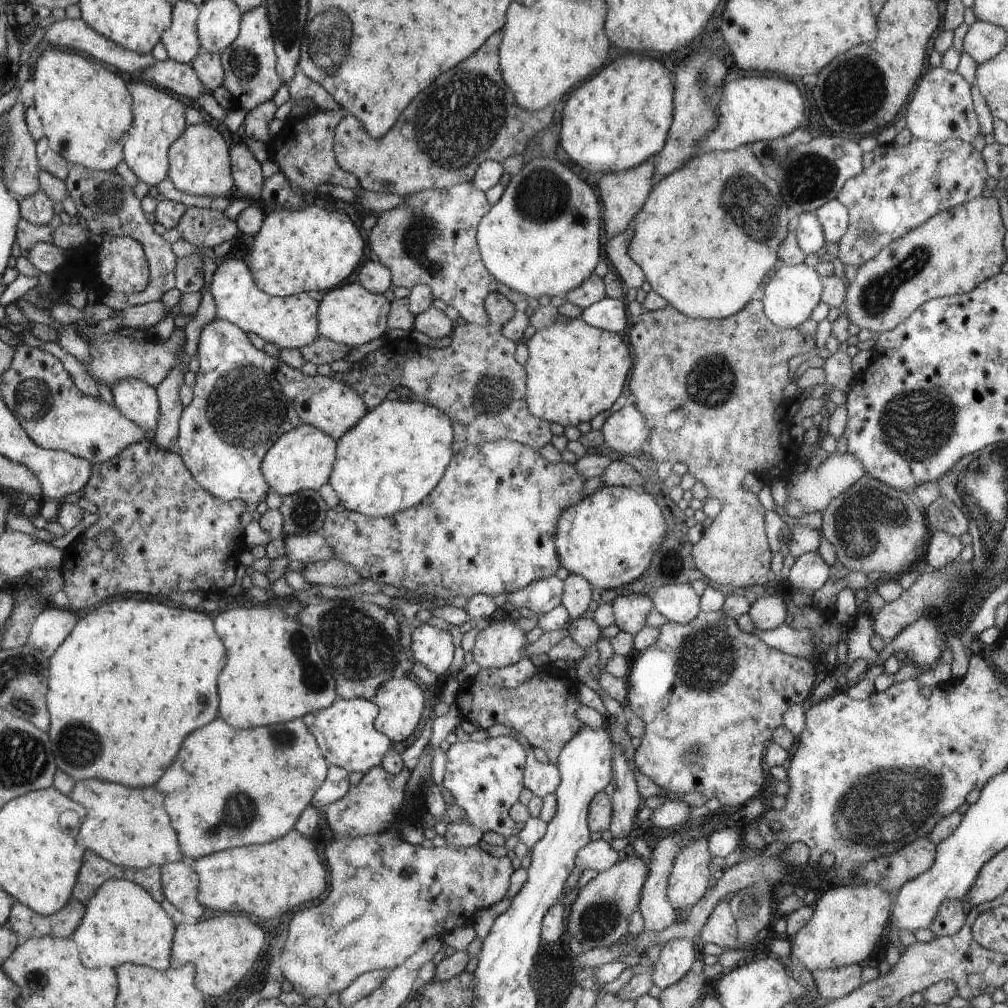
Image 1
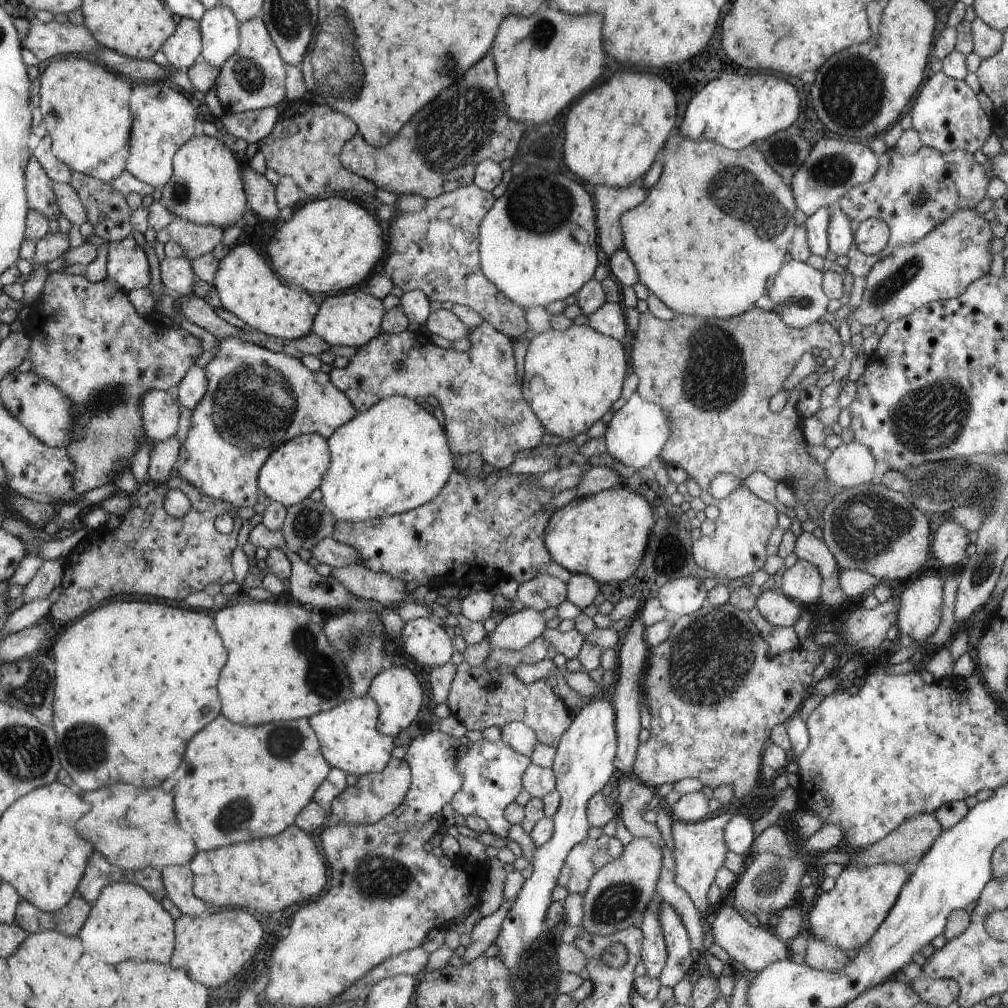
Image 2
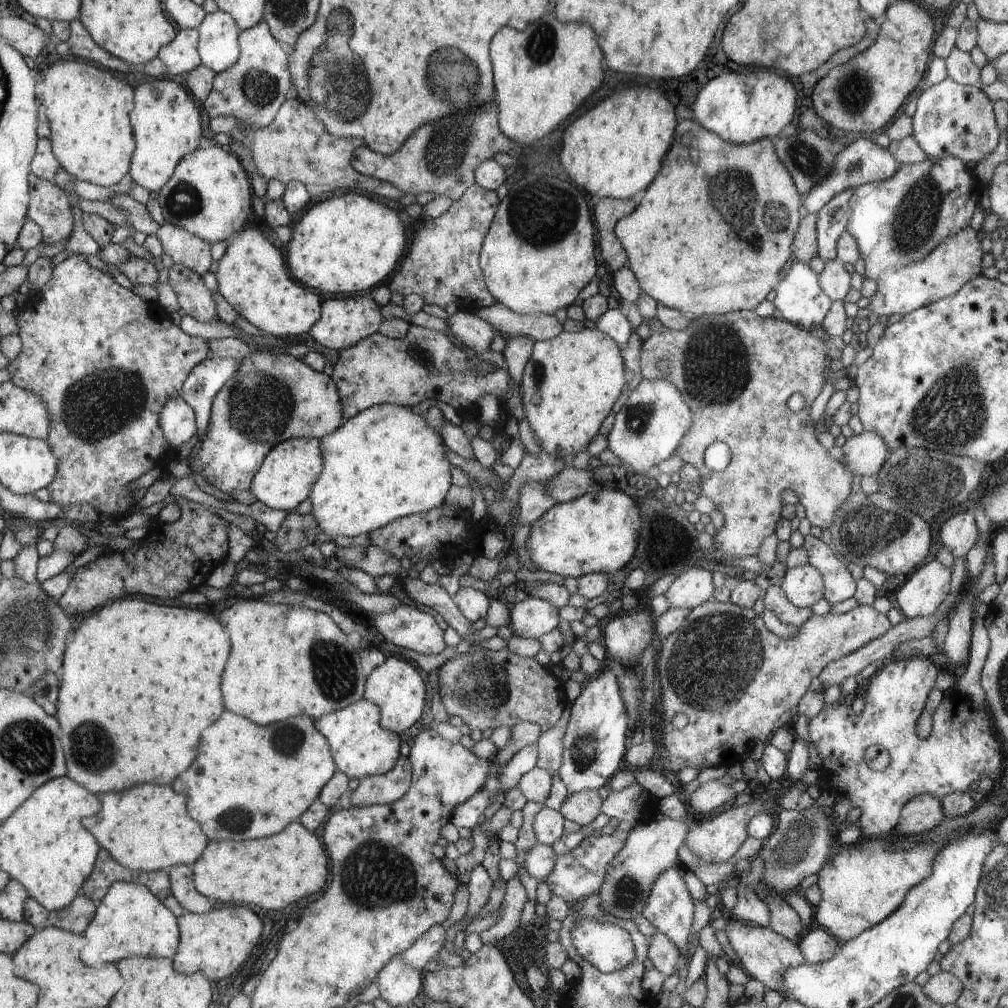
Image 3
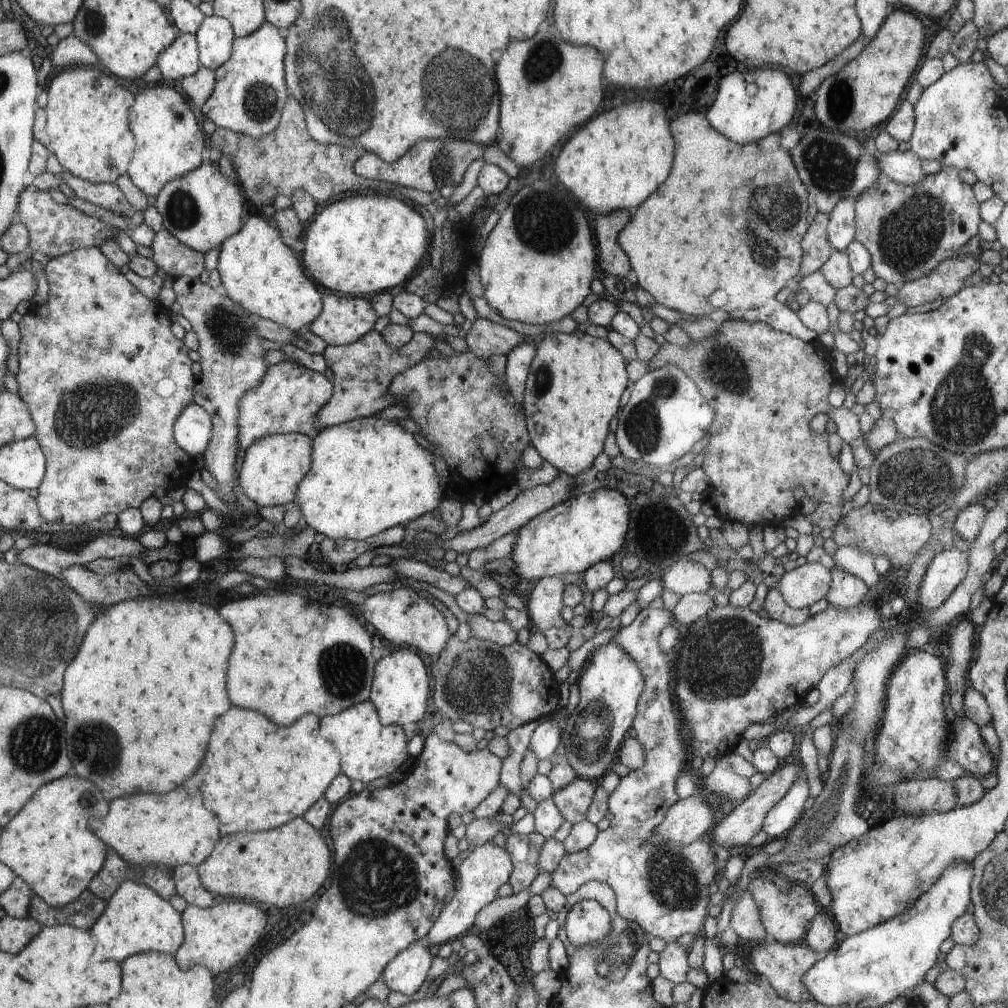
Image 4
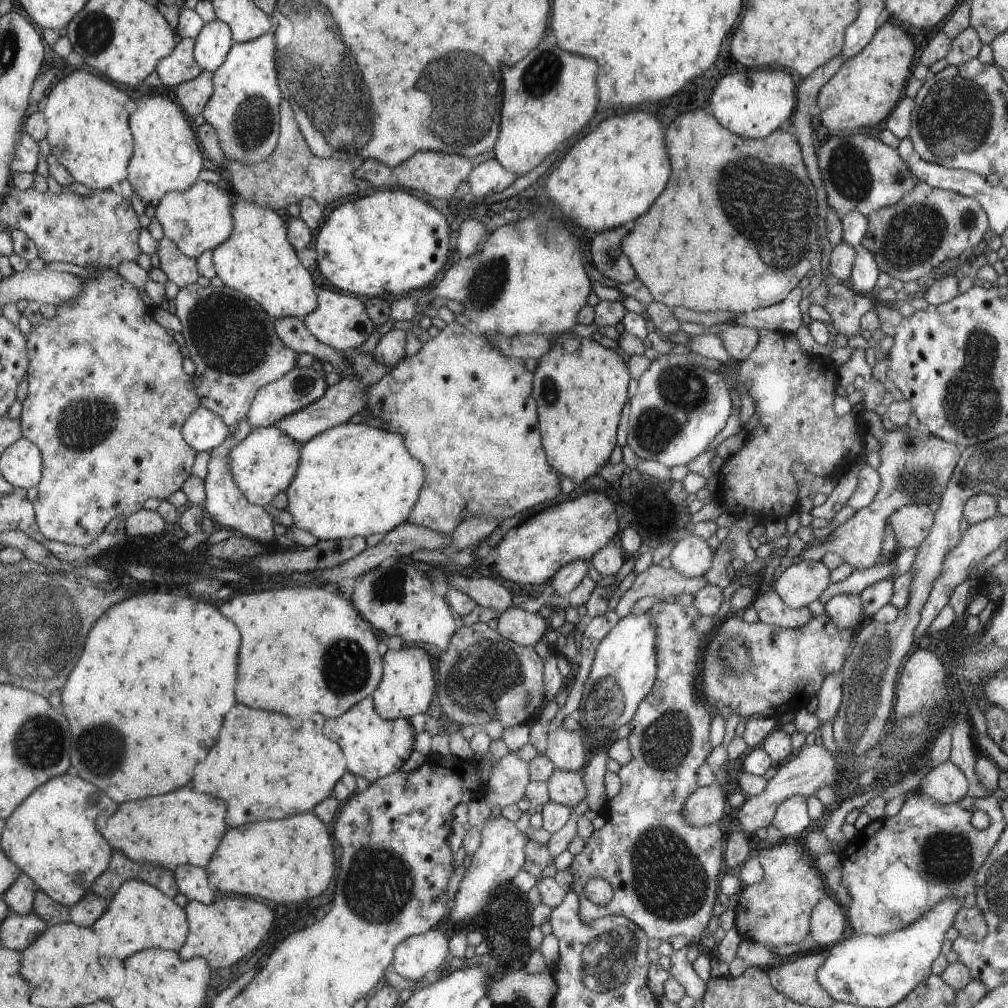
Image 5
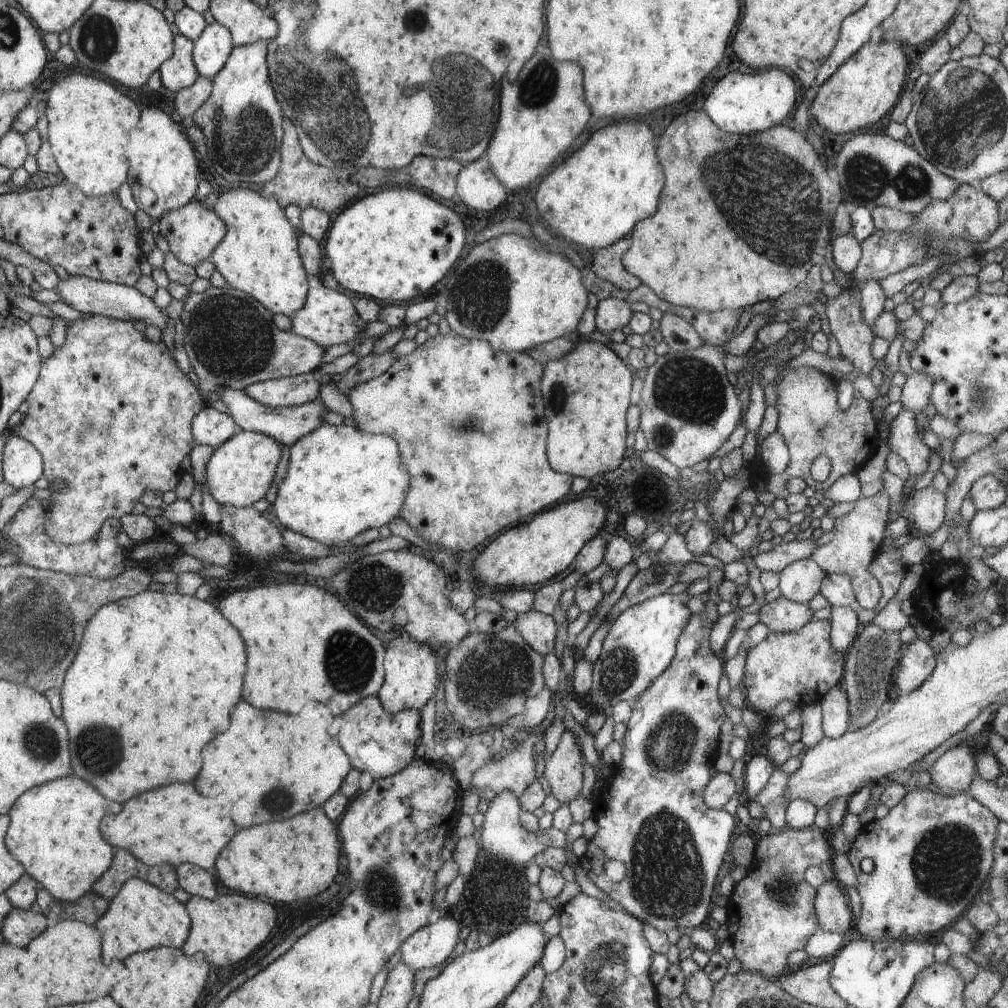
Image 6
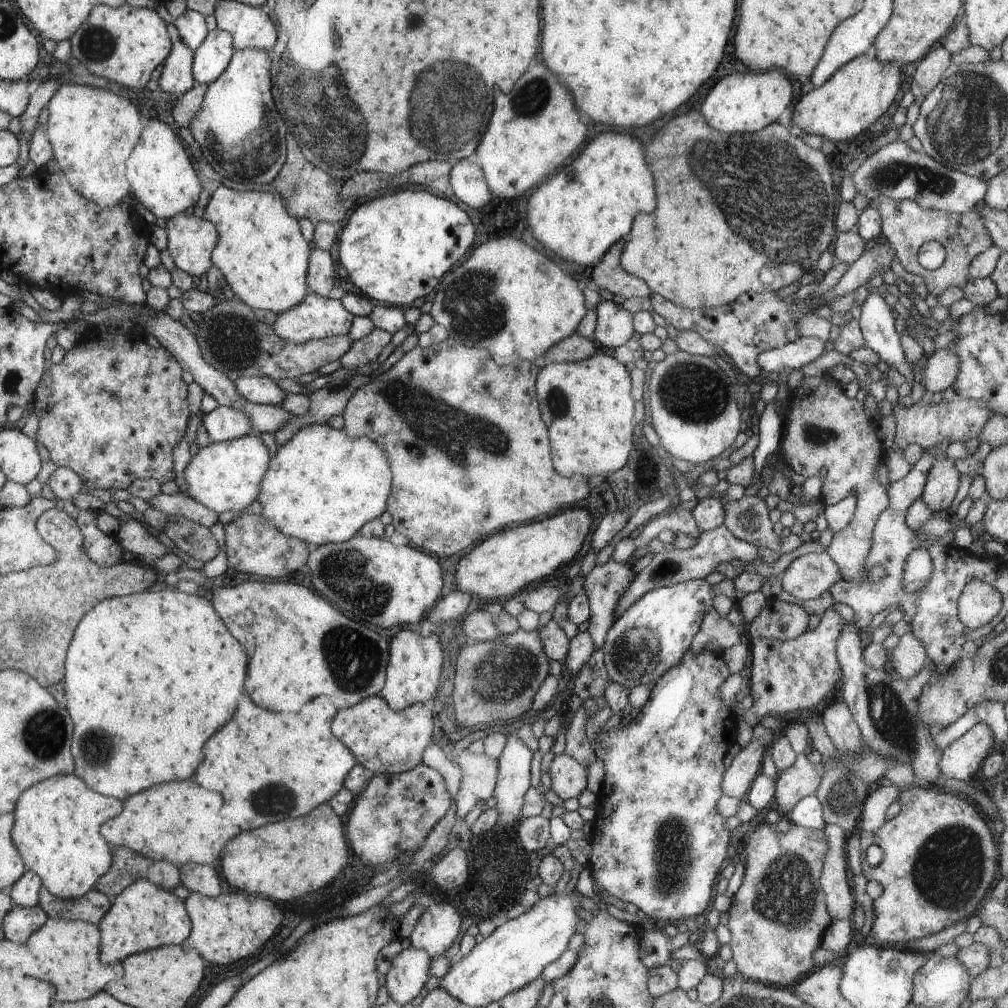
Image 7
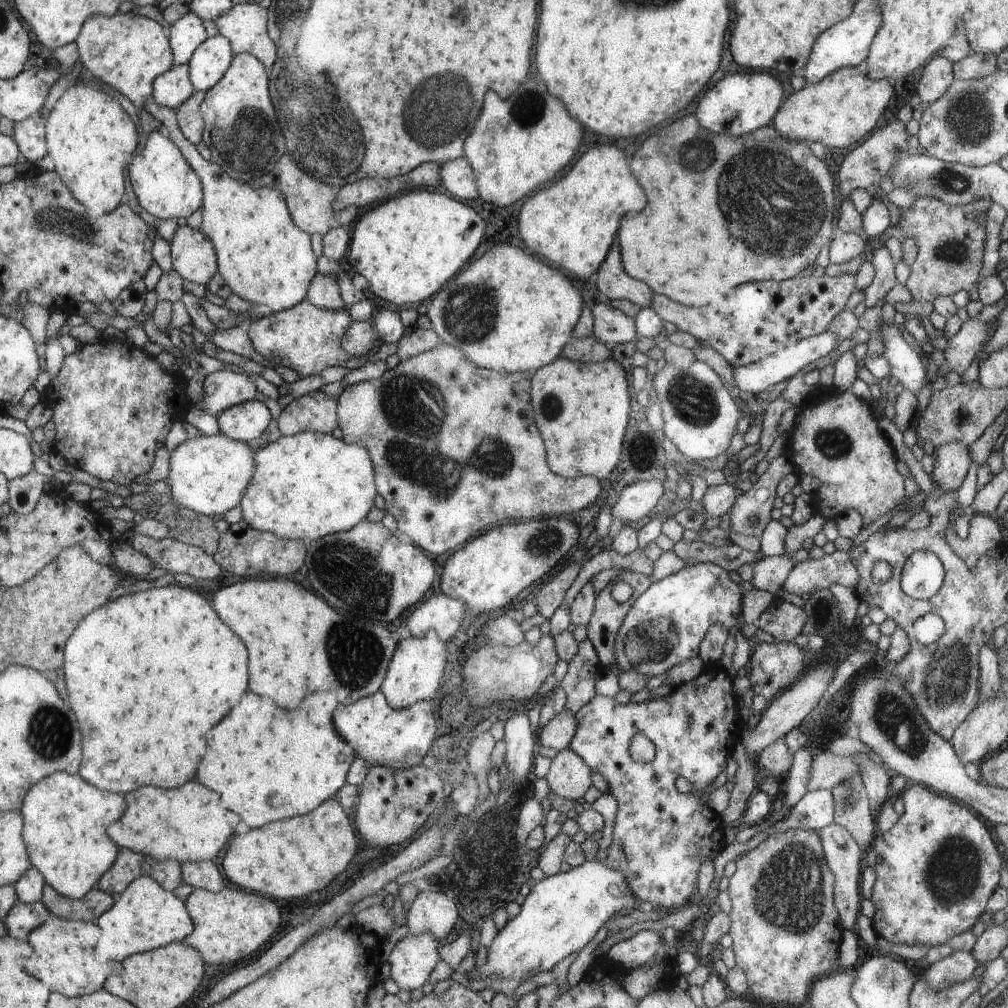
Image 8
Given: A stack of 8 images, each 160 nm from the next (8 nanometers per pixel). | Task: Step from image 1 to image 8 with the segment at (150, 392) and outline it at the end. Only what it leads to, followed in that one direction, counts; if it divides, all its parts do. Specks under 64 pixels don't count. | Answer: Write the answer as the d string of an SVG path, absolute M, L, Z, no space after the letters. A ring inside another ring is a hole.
M254 399L224 409L216 418L220 433L229 439L247 443L262 434L271 416L265 403Z

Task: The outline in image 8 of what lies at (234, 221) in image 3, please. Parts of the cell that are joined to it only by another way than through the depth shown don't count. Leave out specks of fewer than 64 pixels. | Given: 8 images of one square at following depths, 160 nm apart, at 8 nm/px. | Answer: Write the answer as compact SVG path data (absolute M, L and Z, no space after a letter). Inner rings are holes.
M178 227L171 244L173 269L188 282L208 285L217 271L215 245L203 230Z

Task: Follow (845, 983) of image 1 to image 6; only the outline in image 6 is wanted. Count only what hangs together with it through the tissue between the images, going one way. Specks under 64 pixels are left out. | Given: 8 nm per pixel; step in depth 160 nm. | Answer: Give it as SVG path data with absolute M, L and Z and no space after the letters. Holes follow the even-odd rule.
M836 879L824 881L814 899L819 929L831 933L845 932L852 926L852 911L843 885Z

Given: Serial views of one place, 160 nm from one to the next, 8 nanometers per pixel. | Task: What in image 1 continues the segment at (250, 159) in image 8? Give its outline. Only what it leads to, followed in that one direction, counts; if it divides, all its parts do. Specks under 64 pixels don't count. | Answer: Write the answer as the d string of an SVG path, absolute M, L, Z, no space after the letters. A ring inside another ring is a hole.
M265 5L247 10L242 16L242 30L232 44L220 52L225 70L223 86L230 92L234 107L248 113L258 104L272 100L282 81L276 72L277 56L275 51L272 22Z

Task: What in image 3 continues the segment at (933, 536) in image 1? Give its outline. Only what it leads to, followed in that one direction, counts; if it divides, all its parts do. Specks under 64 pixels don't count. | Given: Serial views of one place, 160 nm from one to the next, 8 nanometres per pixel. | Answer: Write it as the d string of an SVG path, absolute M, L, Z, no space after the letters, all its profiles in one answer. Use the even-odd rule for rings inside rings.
M973 510L950 517L940 528L942 547L946 547L955 559L966 557L978 538Z

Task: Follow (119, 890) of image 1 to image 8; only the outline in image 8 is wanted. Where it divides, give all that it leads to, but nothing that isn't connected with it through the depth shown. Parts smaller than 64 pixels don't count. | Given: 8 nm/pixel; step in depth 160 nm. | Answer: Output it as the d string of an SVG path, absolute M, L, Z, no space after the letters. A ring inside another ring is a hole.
M143 875L135 878L115 904L96 922L102 930L98 944L98 956L102 960L122 962L134 953L159 949L173 942L180 942L193 931L191 916L173 891L168 891L156 879Z

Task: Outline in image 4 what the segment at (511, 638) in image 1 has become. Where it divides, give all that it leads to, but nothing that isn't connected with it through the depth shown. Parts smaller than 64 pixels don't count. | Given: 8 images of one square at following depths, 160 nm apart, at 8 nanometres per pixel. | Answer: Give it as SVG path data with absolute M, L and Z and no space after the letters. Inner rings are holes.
M548 577L541 578L535 588L532 588L530 592L530 598L526 601L526 610L528 612L529 622L532 622L534 626L538 629L538 632L546 632L548 628L563 628L565 623L564 619L560 615L560 610L563 607L563 592L568 586L562 581L563 577Z

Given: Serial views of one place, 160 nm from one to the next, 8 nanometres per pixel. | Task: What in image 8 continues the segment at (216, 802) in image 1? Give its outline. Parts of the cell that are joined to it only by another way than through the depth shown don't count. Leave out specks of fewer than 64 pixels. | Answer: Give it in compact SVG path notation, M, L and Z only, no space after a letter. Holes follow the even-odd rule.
M248 692L244 696L244 702L240 702L240 706L236 706L236 710L228 714L228 718L208 730L208 752L198 764L196 780L204 782L204 786L212 786L212 790L220 794L220 802L224 802L228 810L236 810L236 814L244 818L248 828L258 828L274 820L312 812L324 800L334 798L347 784L350 765L358 757L354 749L334 730L332 710L336 706L338 702L334 694L316 692L304 698L304 706L288 712L276 708L272 700Z

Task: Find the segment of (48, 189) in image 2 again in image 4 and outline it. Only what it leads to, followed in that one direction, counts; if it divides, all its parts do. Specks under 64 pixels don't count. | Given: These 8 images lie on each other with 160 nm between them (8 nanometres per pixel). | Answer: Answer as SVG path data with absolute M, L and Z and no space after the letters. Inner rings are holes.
M28 185L20 196L18 220L28 227L30 248L34 252L43 252L52 257L88 247L99 248L104 241L115 238L113 228L102 219L86 215L71 204L58 203L52 199L50 191L32 185Z

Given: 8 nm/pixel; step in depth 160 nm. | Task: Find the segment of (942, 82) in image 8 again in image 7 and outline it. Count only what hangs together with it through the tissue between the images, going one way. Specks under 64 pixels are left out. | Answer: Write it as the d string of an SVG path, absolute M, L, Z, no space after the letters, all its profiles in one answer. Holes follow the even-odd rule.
M938 44L919 61L913 80L916 80L926 94L942 80L944 71L952 64L951 52L948 52L944 45Z

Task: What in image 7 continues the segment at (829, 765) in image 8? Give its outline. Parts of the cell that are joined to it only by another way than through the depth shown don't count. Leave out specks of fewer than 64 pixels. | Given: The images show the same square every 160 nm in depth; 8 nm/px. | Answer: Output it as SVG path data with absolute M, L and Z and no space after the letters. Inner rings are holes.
M797 753L797 759L790 768L779 772L775 779L775 793L771 807L780 816L787 814L805 796L814 795L825 773L821 763L811 764L806 753Z

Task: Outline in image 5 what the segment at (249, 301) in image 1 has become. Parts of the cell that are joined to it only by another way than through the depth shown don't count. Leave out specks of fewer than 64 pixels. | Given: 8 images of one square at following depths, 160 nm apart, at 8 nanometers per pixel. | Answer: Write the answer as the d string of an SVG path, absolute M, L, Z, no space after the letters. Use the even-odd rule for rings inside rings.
M237 200L232 207L232 214L234 215L234 232L228 240L212 251L213 263L218 278L223 284L256 301L258 307L264 309L274 320L282 317L296 317L303 320L308 314L314 312L319 305L319 302L316 302L316 296L319 294L316 294L314 278L302 266L294 248L290 246L291 241L289 236L286 236L284 220L271 207L260 207L258 203L249 203L247 200Z

